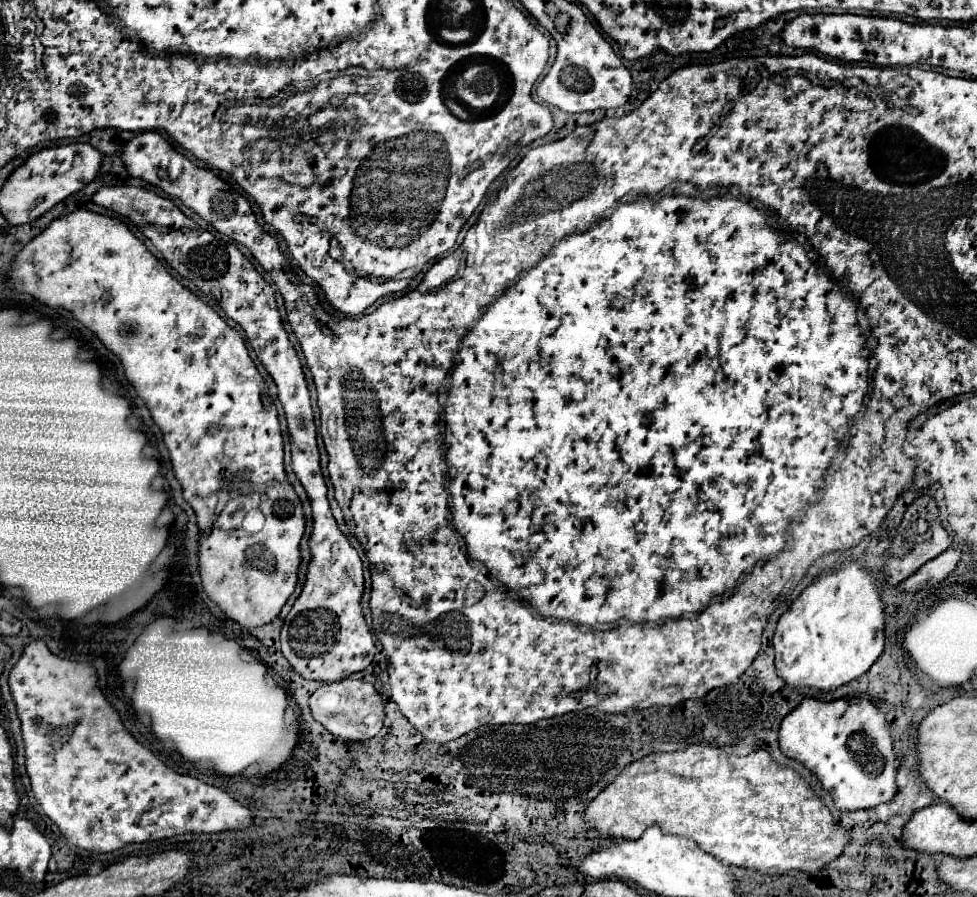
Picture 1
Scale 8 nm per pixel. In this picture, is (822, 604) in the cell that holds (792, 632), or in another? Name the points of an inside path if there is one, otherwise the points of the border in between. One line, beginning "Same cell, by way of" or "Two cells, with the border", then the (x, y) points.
Same cell, by way of (800, 619)

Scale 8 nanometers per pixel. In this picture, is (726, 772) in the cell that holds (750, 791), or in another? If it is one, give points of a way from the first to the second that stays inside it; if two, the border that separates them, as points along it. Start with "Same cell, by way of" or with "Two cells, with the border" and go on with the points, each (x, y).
Same cell, by way of (728, 786)

